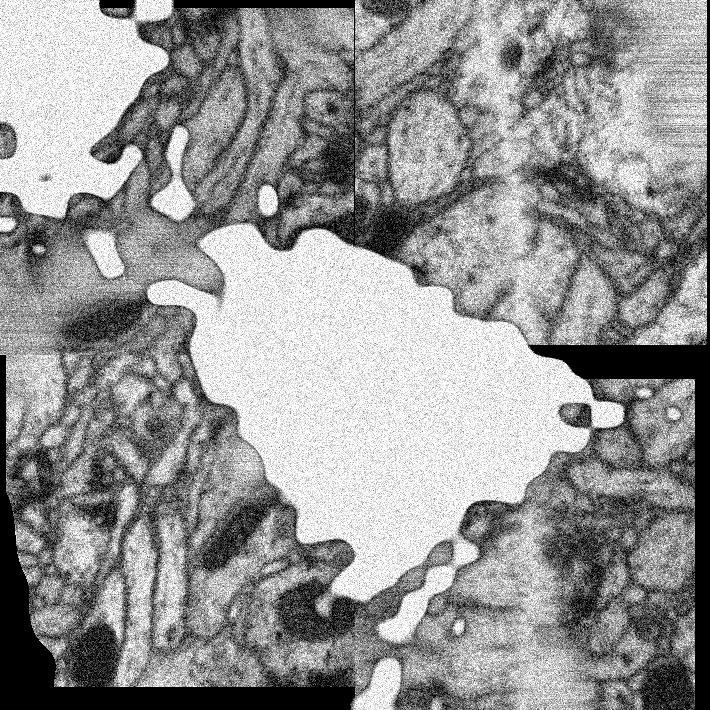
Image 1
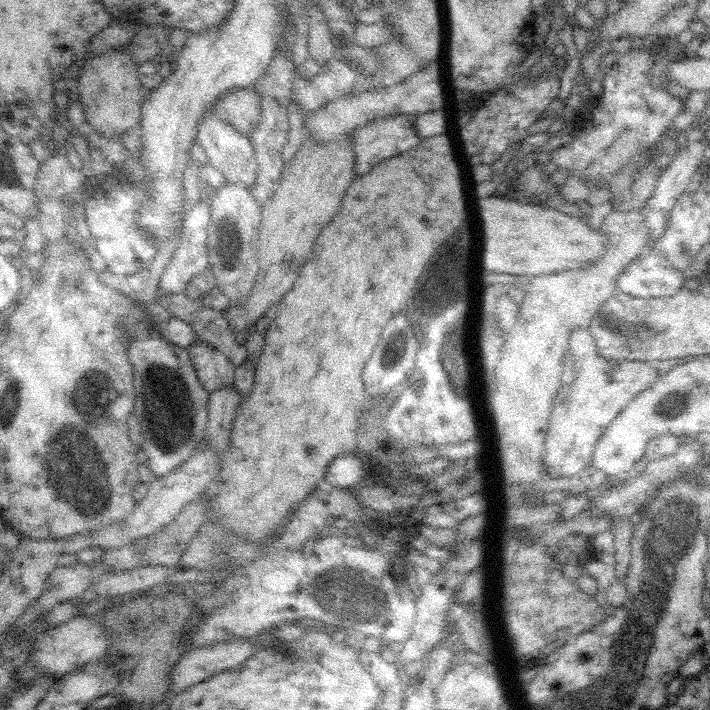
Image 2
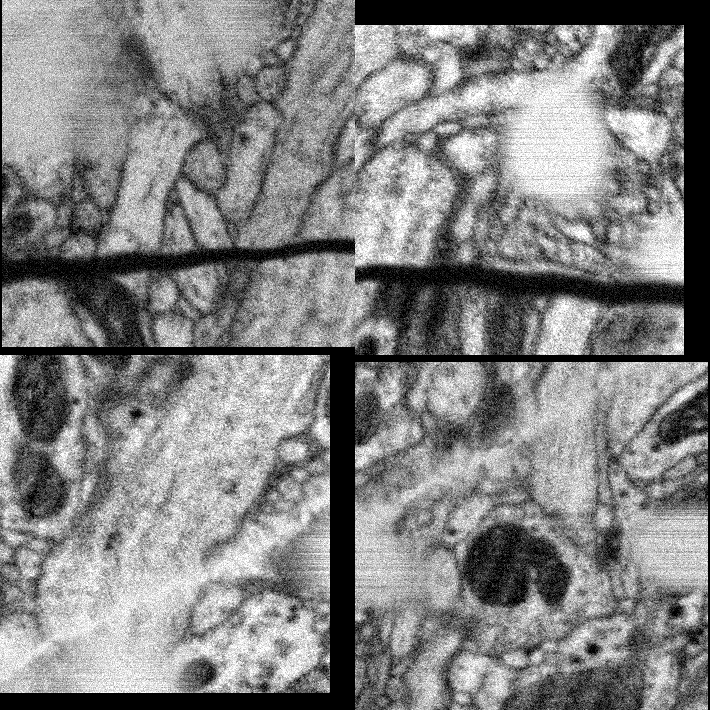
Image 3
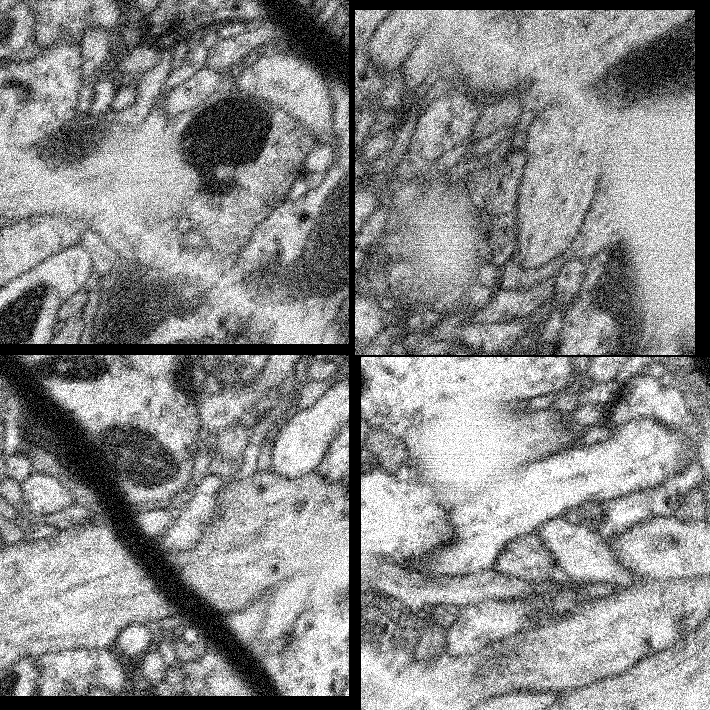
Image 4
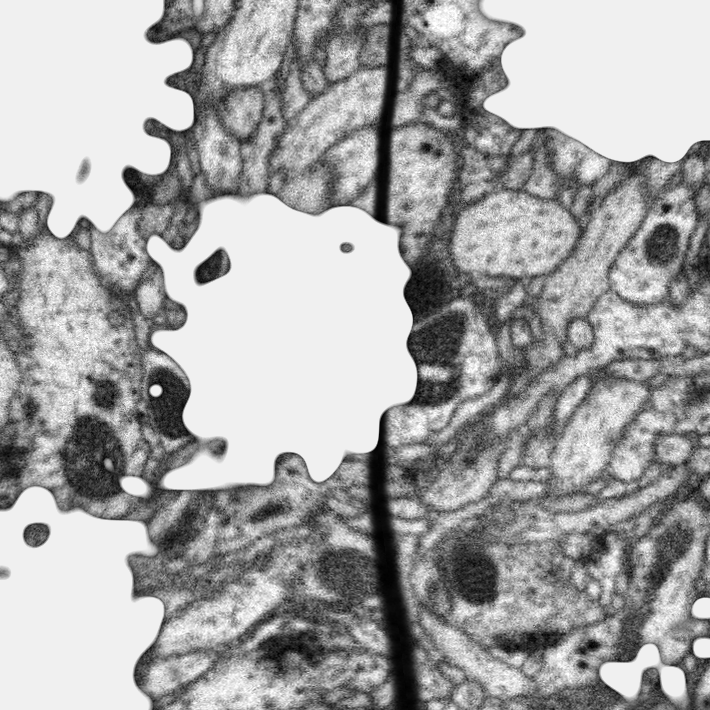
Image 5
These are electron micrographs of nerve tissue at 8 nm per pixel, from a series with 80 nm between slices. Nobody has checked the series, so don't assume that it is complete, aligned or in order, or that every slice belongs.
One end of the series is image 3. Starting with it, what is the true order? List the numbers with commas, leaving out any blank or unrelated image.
3, 4, 2, 5, 1

